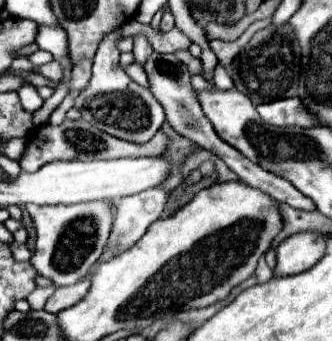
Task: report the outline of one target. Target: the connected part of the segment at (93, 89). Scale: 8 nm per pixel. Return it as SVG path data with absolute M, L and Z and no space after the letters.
M120 28L110 30L102 38L102 42L96 50L96 56L94 56L92 78L90 78L88 86L74 100L74 108L78 108L82 112L82 118L86 122L96 124L96 128L102 128L104 132L108 132L116 138L144 144L164 124L164 108L160 106L160 102L156 102L156 98L152 98L152 92L148 88L136 84L124 70L120 70L118 40L122 40Z

